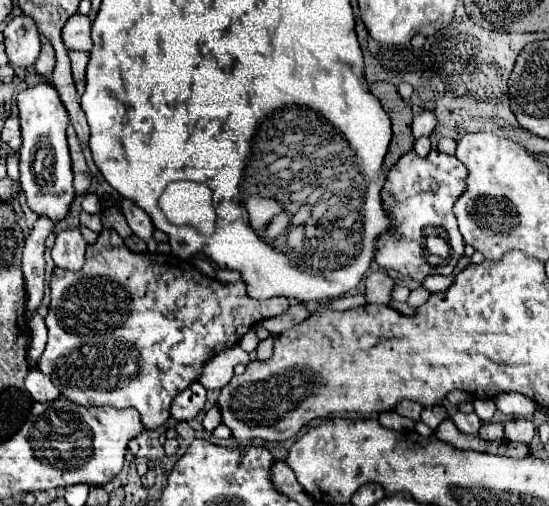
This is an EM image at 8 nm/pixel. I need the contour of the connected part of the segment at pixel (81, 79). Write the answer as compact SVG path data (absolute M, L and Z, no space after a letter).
M69 51L69 59L71 59L75 87L77 87L77 93L81 95L85 91L85 67L87 67L89 55L81 53L81 51Z

